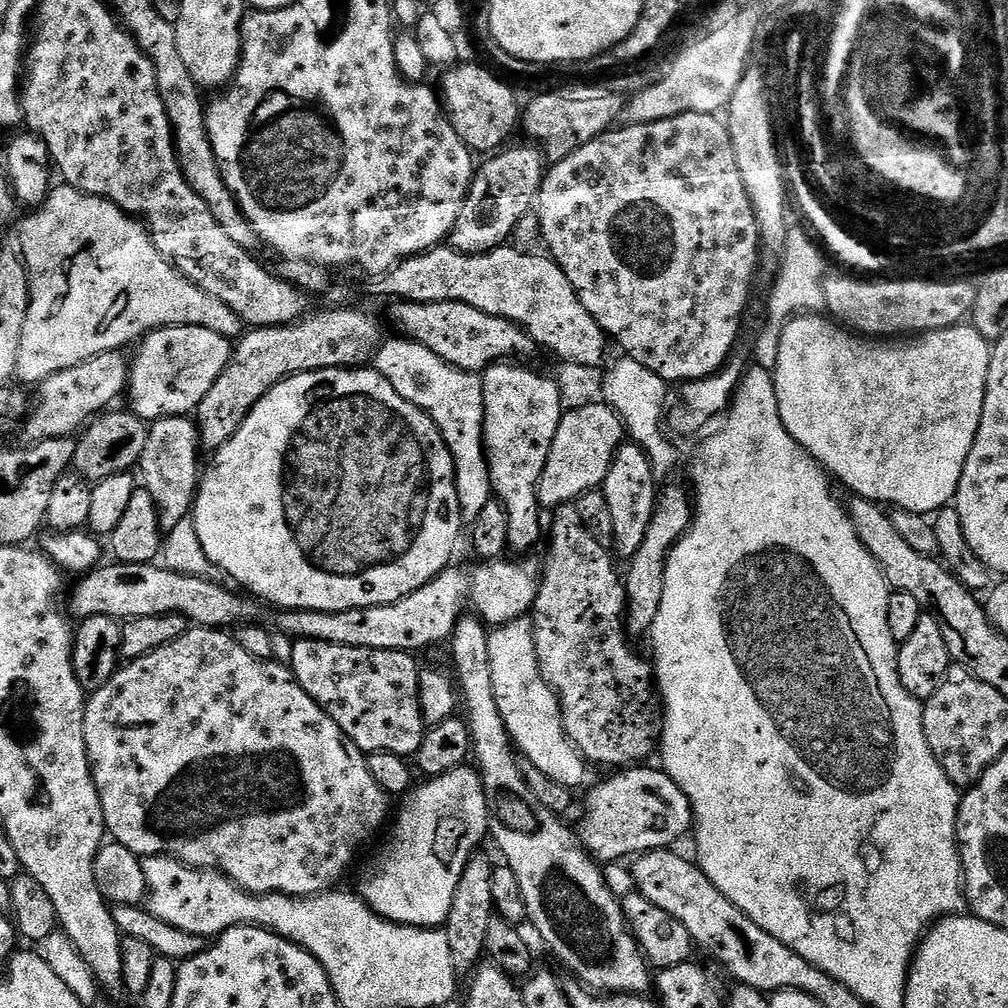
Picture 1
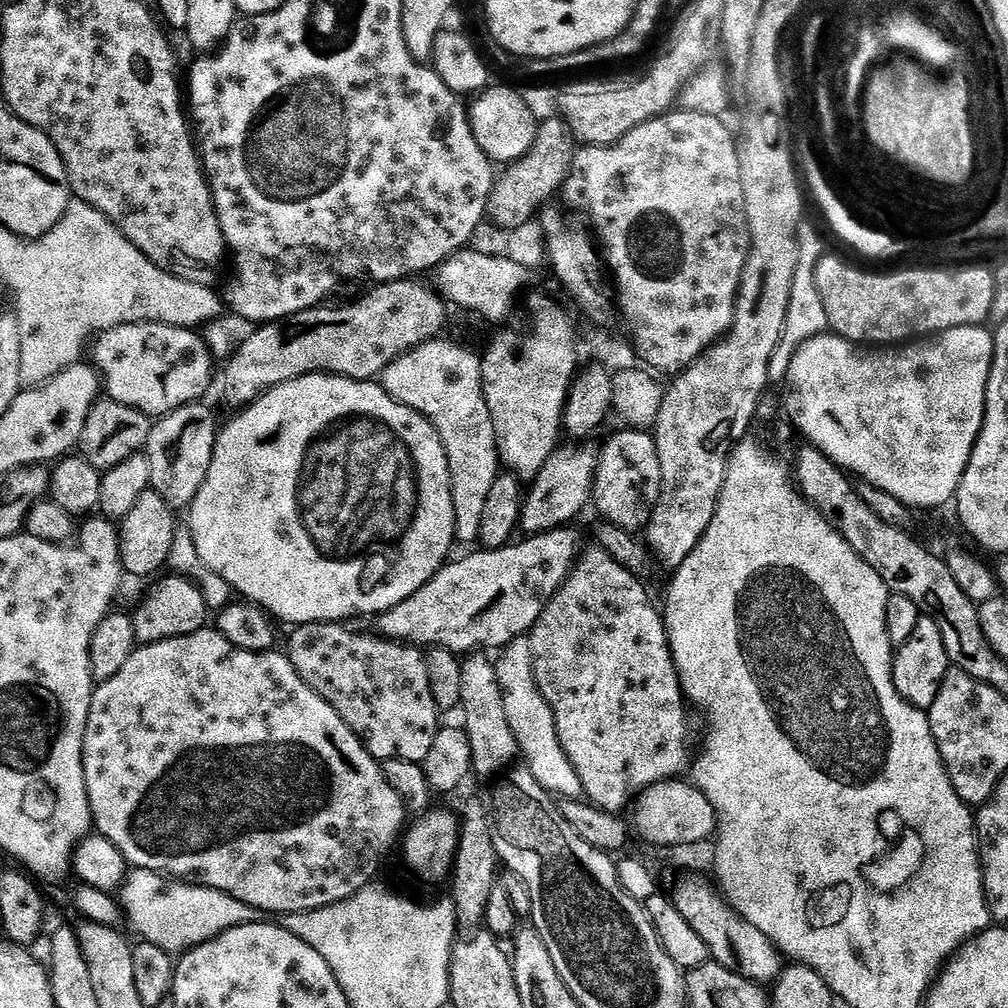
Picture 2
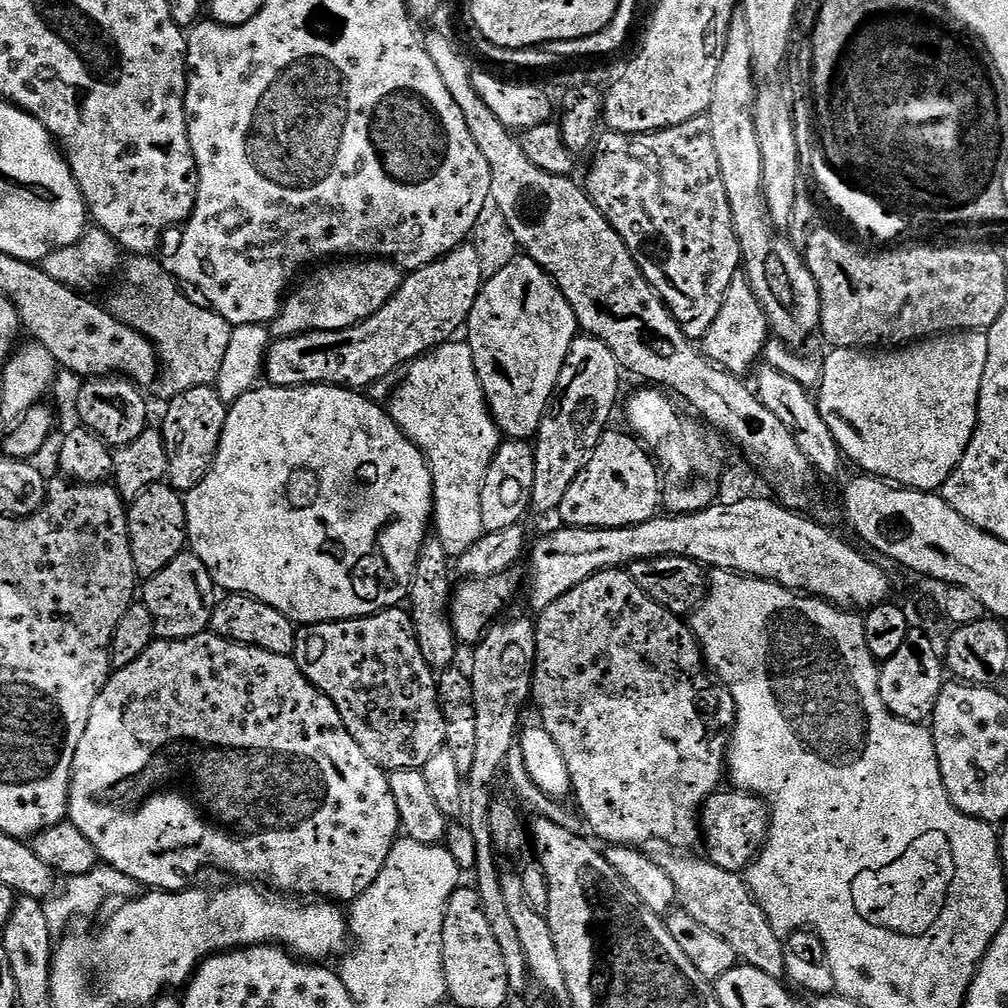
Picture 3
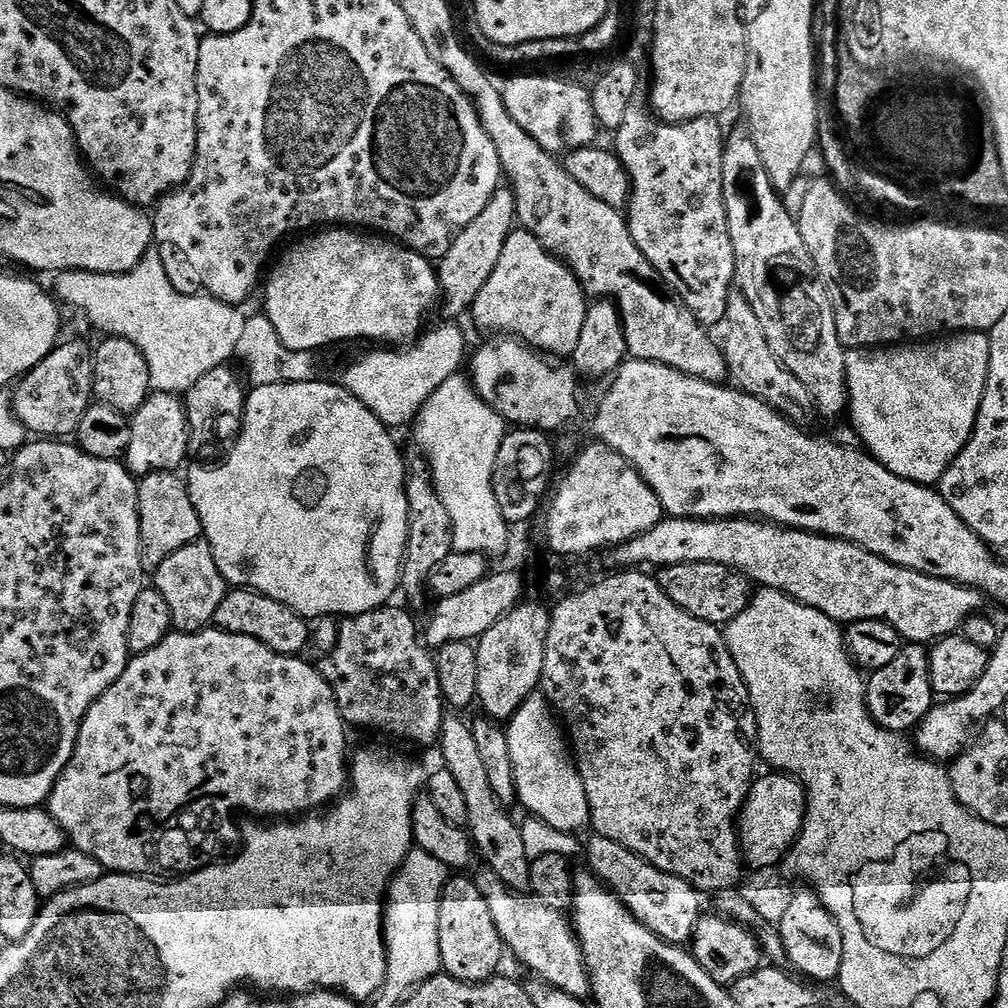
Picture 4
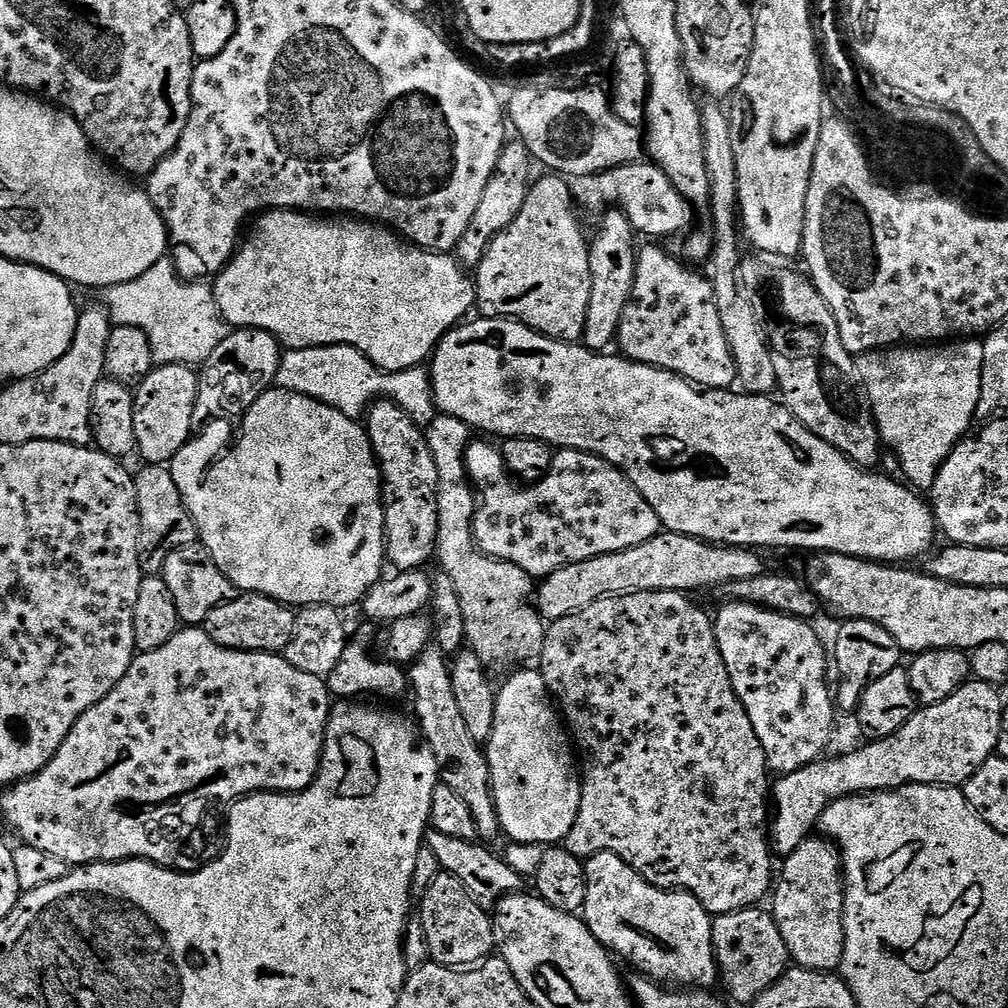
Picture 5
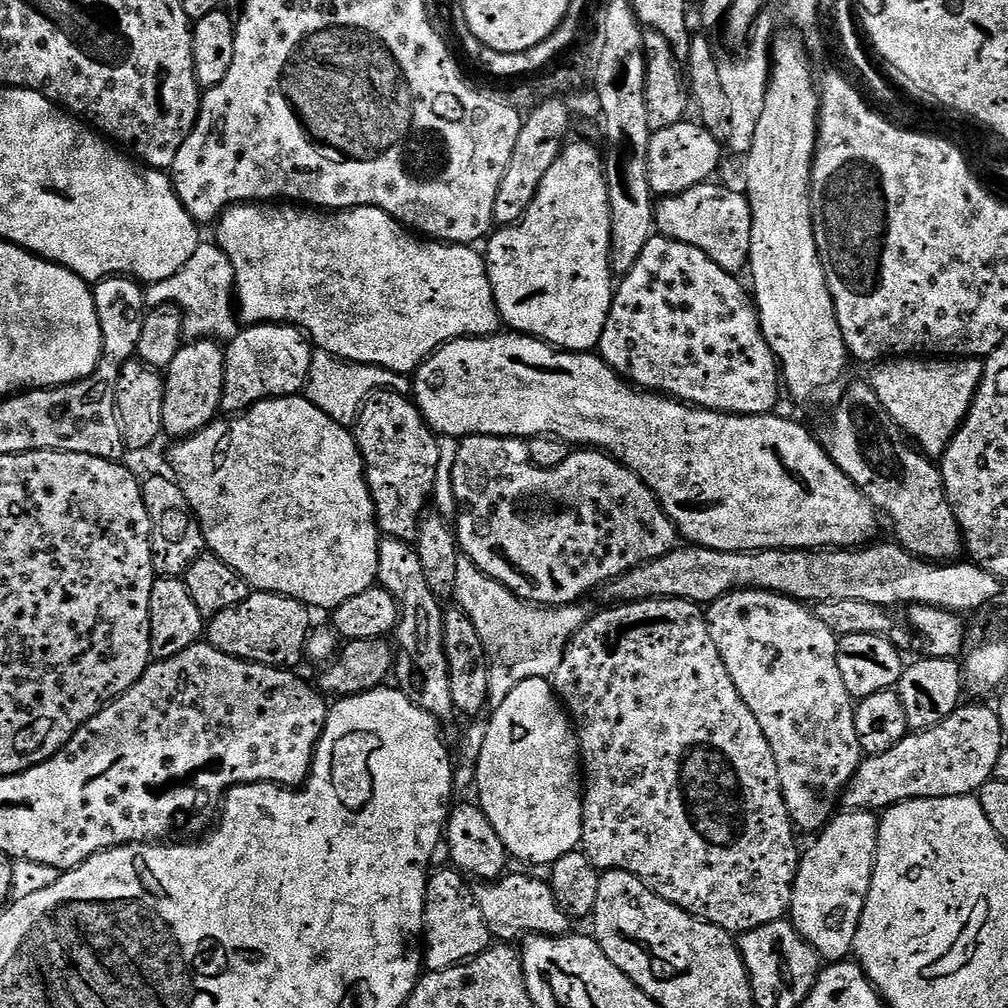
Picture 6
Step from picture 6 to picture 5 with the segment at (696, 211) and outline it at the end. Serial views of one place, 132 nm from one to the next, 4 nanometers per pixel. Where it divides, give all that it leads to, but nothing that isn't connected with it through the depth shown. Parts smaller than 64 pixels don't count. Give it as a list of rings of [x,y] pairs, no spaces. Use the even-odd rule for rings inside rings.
[[[651,162],[609,168],[608,171],[600,173],[598,183],[601,194],[612,203],[609,205],[618,206],[619,211],[628,215],[633,228],[641,237],[672,236],[675,232],[682,231],[692,220],[693,205],[685,200],[668,175]]]

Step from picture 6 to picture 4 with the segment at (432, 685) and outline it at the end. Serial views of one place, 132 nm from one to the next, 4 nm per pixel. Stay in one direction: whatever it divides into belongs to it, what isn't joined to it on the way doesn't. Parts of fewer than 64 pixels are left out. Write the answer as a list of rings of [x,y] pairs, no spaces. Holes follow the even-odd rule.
[[[456,714],[445,715],[444,725],[440,731],[438,749],[443,767],[454,774],[459,788],[462,789],[466,801],[466,814],[468,815],[468,827],[466,829],[472,838],[475,851],[480,856],[483,863],[502,882],[506,882],[508,888],[515,892],[527,893],[530,889],[530,866],[532,860],[528,856],[528,844],[524,841],[524,836],[520,833],[518,825],[512,821],[512,816],[507,807],[501,804],[498,798],[494,798],[494,790],[490,790],[490,781],[486,775],[486,766],[482,763],[478,746],[474,743],[474,734],[472,733],[469,721]]]

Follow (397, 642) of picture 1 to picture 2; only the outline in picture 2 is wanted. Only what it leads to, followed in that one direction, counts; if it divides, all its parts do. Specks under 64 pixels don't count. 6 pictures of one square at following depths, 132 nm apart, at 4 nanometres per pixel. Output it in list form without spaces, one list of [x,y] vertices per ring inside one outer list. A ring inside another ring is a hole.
[[[565,526],[563,528],[555,528],[549,532],[538,532],[529,535],[528,540],[513,542],[507,544],[505,548],[493,548],[491,550],[472,550],[469,556],[464,556],[461,560],[453,559],[451,562],[445,563],[444,567],[440,568],[434,574],[434,578],[430,582],[426,582],[426,586],[422,586],[422,590],[418,590],[410,598],[406,598],[406,602],[402,602],[398,606],[394,606],[390,610],[380,613],[378,617],[379,635],[394,640],[411,644],[413,646],[431,646],[434,648],[445,648],[457,654],[472,654],[477,650],[488,650],[484,648],[496,648],[495,650],[503,650],[507,648],[509,642],[518,639],[519,636],[531,633],[532,627],[538,622],[538,618],[544,613],[544,605],[549,604],[552,600],[553,594],[564,585],[564,580],[572,573],[572,567],[575,566],[576,561],[582,551],[580,545],[580,536],[575,532],[575,527]]]

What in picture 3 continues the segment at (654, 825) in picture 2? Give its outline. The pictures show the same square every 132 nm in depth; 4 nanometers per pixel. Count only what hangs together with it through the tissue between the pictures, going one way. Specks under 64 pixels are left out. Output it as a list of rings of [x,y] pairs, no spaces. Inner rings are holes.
[[[721,790],[711,796],[700,813],[703,839],[708,840],[707,859],[722,870],[743,873],[764,850],[768,842],[770,808],[763,796],[739,790]]]

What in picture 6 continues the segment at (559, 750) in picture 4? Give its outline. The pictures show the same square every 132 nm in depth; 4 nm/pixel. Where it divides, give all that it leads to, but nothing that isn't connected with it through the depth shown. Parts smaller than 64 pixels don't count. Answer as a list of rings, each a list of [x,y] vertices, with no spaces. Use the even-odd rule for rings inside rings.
[[[535,676],[534,678],[526,678],[522,682],[518,682],[518,686],[514,686],[514,690],[510,690],[506,694],[504,704],[495,709],[497,715],[508,715],[508,729],[503,730],[497,726],[498,722],[494,716],[489,717],[486,730],[487,739],[482,742],[482,751],[476,763],[476,782],[474,792],[477,792],[478,803],[480,809],[486,814],[486,818],[490,818],[490,822],[494,826],[494,830],[498,830],[498,838],[502,838],[504,848],[508,852],[509,857],[525,860],[528,864],[544,864],[551,866],[558,858],[562,858],[562,854],[570,854],[577,851],[581,847],[584,835],[582,834],[582,822],[584,821],[584,801],[582,799],[582,764],[578,759],[580,756],[580,741],[576,739],[576,733],[570,727],[570,717],[560,699],[556,695],[556,689],[551,679],[543,676]]]

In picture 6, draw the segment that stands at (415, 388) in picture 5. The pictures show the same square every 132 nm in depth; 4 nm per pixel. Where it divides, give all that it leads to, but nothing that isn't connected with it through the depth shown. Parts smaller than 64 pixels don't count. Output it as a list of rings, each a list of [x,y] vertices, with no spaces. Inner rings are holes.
[[[316,350],[312,353],[312,364],[309,366],[302,392],[314,406],[318,406],[318,410],[334,418],[334,422],[352,426],[356,423],[360,405],[363,404],[369,391],[392,388],[395,380],[398,380],[397,373],[389,372],[386,368],[356,364],[350,360],[341,360],[339,356],[332,356],[329,352]]]

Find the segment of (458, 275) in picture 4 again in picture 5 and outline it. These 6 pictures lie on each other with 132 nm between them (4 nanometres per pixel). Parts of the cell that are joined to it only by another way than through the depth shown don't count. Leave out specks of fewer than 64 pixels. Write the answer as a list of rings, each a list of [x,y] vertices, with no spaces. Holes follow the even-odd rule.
[[[505,143],[502,154],[496,163],[496,172],[490,178],[485,193],[482,194],[482,202],[478,204],[478,210],[466,234],[460,239],[458,252],[465,265],[478,266],[482,262],[482,258],[488,253],[488,248],[492,244],[492,239],[498,233],[506,231],[514,222],[514,218],[518,218],[518,214],[526,202],[529,187],[534,180],[534,175],[532,176],[534,157],[523,143],[515,143]]]

